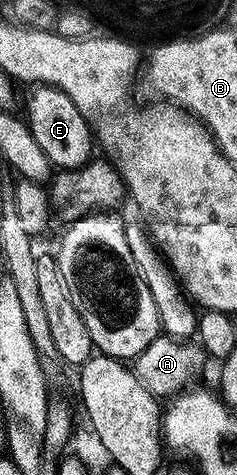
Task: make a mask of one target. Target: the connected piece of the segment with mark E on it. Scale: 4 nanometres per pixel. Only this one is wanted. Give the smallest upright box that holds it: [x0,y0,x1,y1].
[25,84,93,170]

